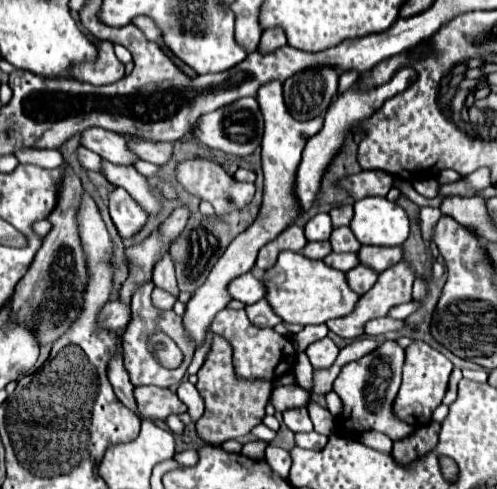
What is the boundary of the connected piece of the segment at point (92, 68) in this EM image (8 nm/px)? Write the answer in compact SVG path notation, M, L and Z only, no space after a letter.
M102 42L98 46L98 60L92 64L76 66L72 76L94 86L112 84L124 76L124 64L116 58L112 42Z

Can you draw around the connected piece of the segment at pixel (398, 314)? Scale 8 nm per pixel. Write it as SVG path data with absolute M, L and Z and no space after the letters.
M410 301L408 303L401 304L396 306L388 312L387 317L394 318L397 320L404 320L409 315L414 313L420 306L420 303L417 301Z

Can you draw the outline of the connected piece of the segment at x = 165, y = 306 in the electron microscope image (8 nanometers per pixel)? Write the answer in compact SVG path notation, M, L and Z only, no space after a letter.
M154 288L154 292L152 292L152 302L154 302L154 306L160 308L160 310L170 310L170 308L174 306L176 298L174 298L174 294L166 294L166 290Z

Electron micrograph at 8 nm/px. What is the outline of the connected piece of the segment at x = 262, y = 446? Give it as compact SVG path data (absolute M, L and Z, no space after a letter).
M254 441L243 445L241 453L251 459L262 459L268 444L264 441Z

